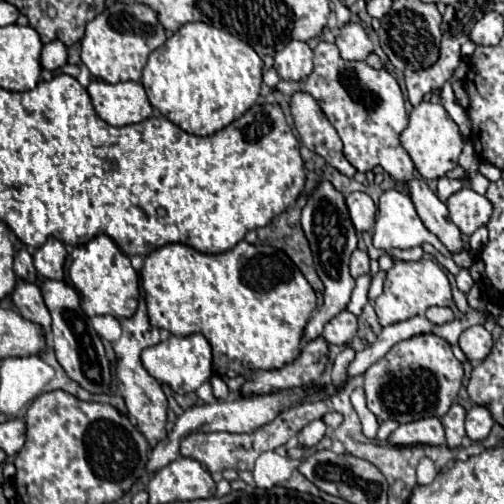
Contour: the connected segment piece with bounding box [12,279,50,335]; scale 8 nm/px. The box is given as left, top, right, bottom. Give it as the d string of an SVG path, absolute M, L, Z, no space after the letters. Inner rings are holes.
M18 279L16 289L12 293L12 301L24 319L38 323L46 331L46 335L50 333L50 313L46 311L46 305L42 303L42 293L38 285Z

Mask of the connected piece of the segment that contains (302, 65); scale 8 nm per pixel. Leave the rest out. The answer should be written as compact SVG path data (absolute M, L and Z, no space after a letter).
M290 41L274 55L274 69L286 81L300 81L312 73L312 49L304 41Z

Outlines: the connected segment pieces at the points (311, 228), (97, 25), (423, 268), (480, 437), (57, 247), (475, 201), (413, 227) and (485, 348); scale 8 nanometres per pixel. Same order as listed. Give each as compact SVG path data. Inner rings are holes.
M322 181L308 197L306 207L302 209L302 229L308 237L312 253L314 253L316 273L324 283L324 305L316 311L316 315L308 321L308 325L304 329L304 339L314 341L320 337L326 321L330 321L342 309L346 309L352 289L356 285L348 273L348 261L350 261L352 251L356 249L356 231L348 217L348 209L346 209L342 193L338 193L328 181Z
M112 3L86 25L80 57L94 79L106 83L140 81L148 55L164 41L166 31L150 7L140 3Z
M392 257L394 267L386 273L384 279L384 291L374 301L374 309L378 315L378 321L382 327L394 325L400 321L406 321L416 315L424 315L428 307L452 307L452 293L450 293L450 281L442 267L432 259L420 259L416 263L406 263L396 257Z
M474 405L470 409L470 413L466 415L466 435L472 439L472 441L484 441L492 429L494 421L488 413L486 407L478 407Z
M50 237L40 249L36 249L34 267L42 277L60 281L64 277L64 259L66 259L64 243Z
M470 187L450 195L446 207L450 211L452 223L462 231L462 235L472 235L478 227L486 225L492 215L490 201Z
M394 189L384 191L382 197L380 197L380 205L378 205L378 219L376 219L376 225L374 225L374 231L372 231L372 245L376 249L390 251L390 249L412 249L412 247L422 245L422 243L432 243L432 245L436 245L436 249L442 255L446 255L444 245L430 231L426 231L424 223L418 219L418 213L412 205L410 195L394 191Z
M474 325L466 331L462 331L458 345L470 361L472 359L480 361L480 359L486 359L486 355L492 349L492 335L482 325Z

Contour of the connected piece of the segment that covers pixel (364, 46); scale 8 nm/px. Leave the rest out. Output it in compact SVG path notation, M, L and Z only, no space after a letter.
M346 23L338 31L340 33L336 35L336 45L344 59L364 61L372 53L374 45L360 23Z

